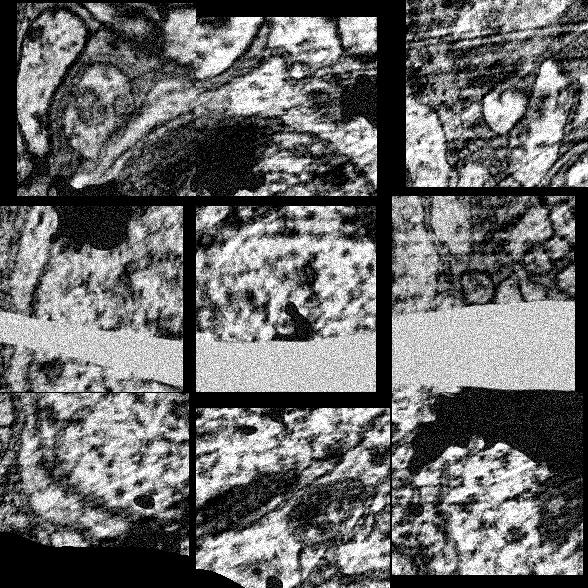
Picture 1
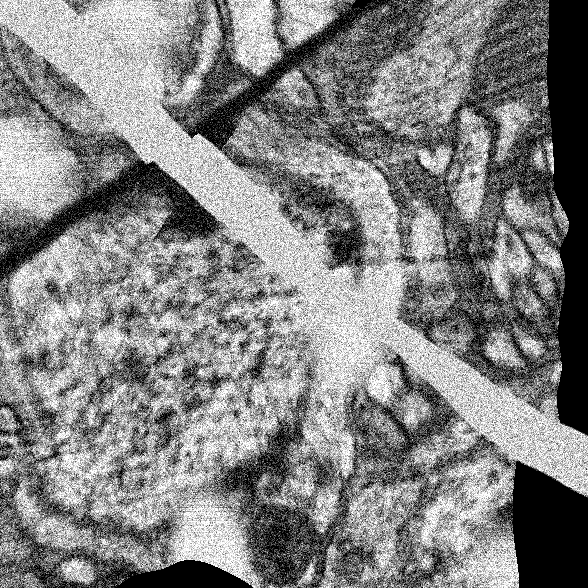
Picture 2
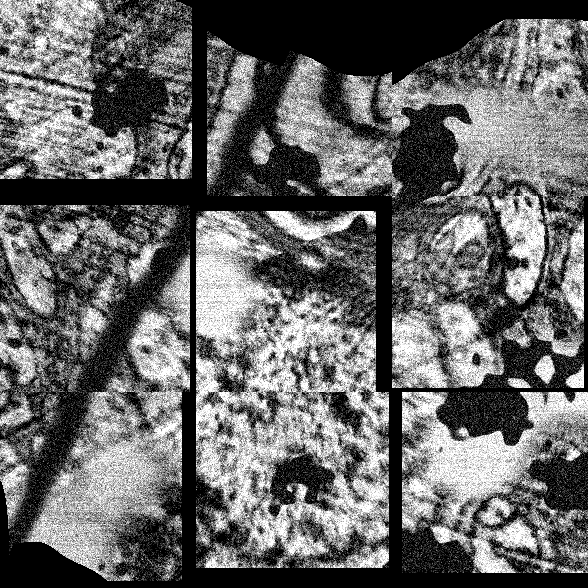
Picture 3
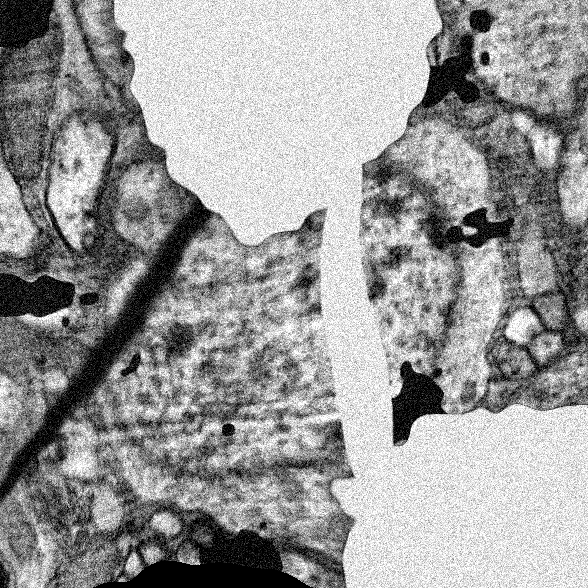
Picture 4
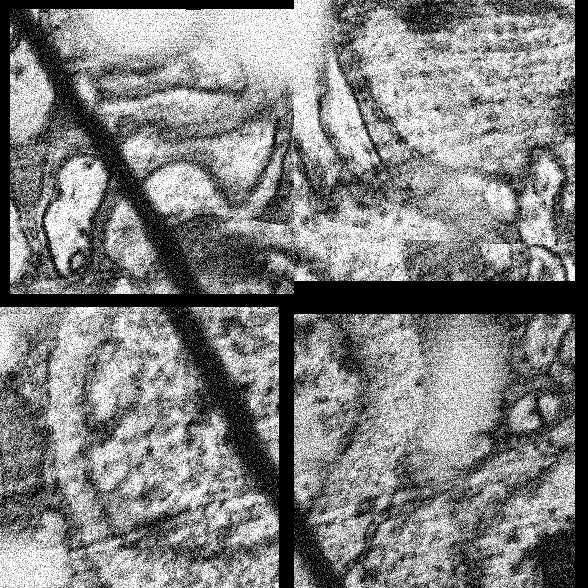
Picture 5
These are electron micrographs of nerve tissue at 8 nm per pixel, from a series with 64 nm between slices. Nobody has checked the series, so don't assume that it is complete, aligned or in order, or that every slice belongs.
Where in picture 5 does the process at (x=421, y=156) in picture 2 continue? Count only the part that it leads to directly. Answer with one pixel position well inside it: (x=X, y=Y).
(x=500, y=200)

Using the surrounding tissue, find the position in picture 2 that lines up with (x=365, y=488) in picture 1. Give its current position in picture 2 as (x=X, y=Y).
(x=318, y=527)

